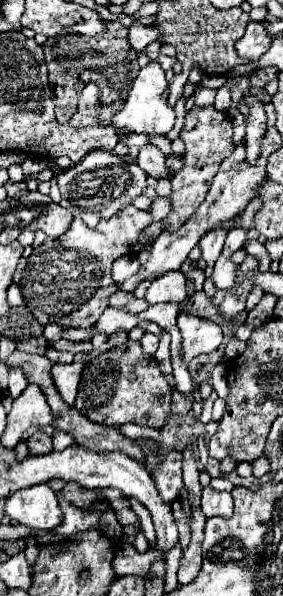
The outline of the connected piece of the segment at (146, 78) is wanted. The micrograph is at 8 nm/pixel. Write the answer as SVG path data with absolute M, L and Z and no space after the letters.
M151 61L147 67L143 67L137 75L137 79L133 81L133 87L129 91L129 97L125 101L125 105L121 107L119 113L113 115L113 123L121 123L123 129L131 131L131 133L143 133L143 135L167 135L173 129L175 123L175 111L173 107L167 103L167 79L165 71L161 69L159 63Z

